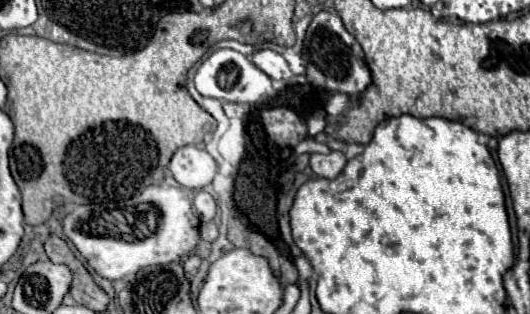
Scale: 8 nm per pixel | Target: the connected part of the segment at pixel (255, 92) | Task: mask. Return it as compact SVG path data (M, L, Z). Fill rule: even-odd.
M232 49L214 51L196 71L194 77L196 89L206 97L216 97L220 101L236 101L236 103L264 103L276 95L272 89L270 77L262 73L246 55Z

